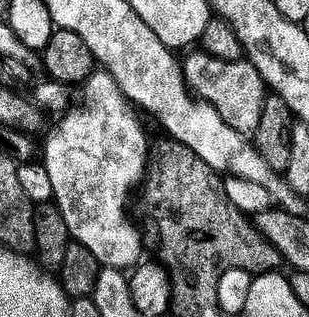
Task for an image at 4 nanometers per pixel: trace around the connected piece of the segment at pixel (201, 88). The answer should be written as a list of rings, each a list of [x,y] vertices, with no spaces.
[[[198,52],[183,62],[184,80],[190,91],[200,99],[210,103],[221,114],[225,123],[246,138],[254,137],[260,127],[261,112],[269,96],[269,91],[261,80],[257,68],[246,58],[237,61],[217,59],[204,52]]]

